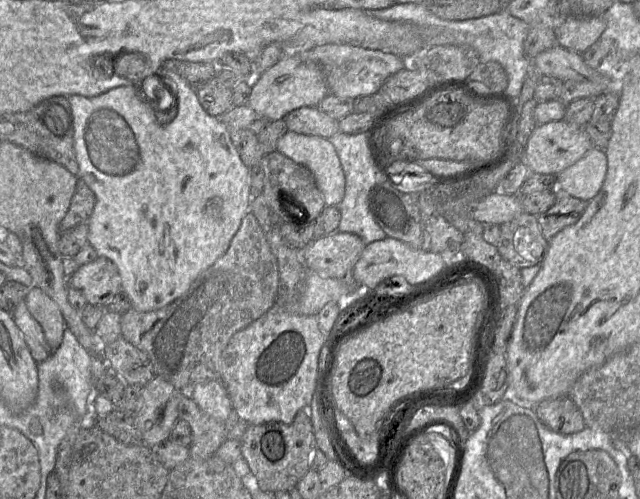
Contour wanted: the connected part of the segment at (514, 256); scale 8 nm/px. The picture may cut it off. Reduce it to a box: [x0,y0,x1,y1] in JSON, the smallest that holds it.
[496,212,548,270]

